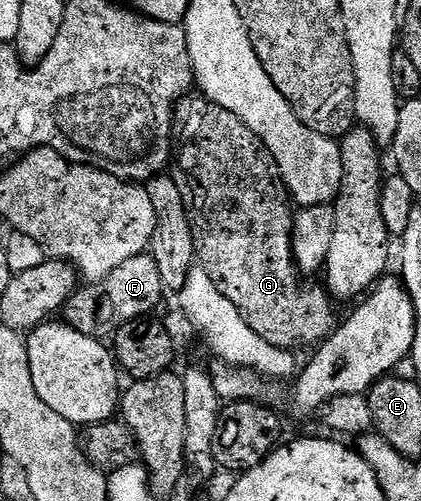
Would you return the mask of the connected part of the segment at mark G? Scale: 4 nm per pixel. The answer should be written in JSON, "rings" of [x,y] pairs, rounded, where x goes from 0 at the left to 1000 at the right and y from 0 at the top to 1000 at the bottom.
{"rings":[[[449,186],[420,206],[413,224],[413,261],[423,271],[425,291],[428,285],[437,291],[430,301],[428,295],[423,301],[423,317],[428,309],[428,349],[423,347],[423,357],[428,379],[437,385],[437,407],[447,419],[447,439],[451,441],[451,457],[461,473],[466,515],[473,531],[482,533],[499,553],[499,561],[508,561],[518,585],[527,585],[527,593],[537,593],[537,601],[546,601],[546,609],[556,609],[556,617],[565,617],[575,641],[584,641],[584,649],[594,649],[594,657],[603,657],[603,665],[613,665],[613,673],[622,673],[622,681],[641,681],[641,689],[677,697],[705,697],[703,693],[732,691],[732,695],[739,695],[743,689],[767,685],[803,651],[803,635],[798,637],[800,607],[767,571],[732,575],[713,567],[717,551],[703,539],[703,525],[694,517],[698,405],[686,391],[684,373],[675,367],[675,357],[665,351],[665,331],[656,327],[651,313],[632,297],[632,289],[577,242],[565,234],[556,234],[556,226],[546,226],[546,218],[527,218],[527,210],[485,196],[473,186]]]}

